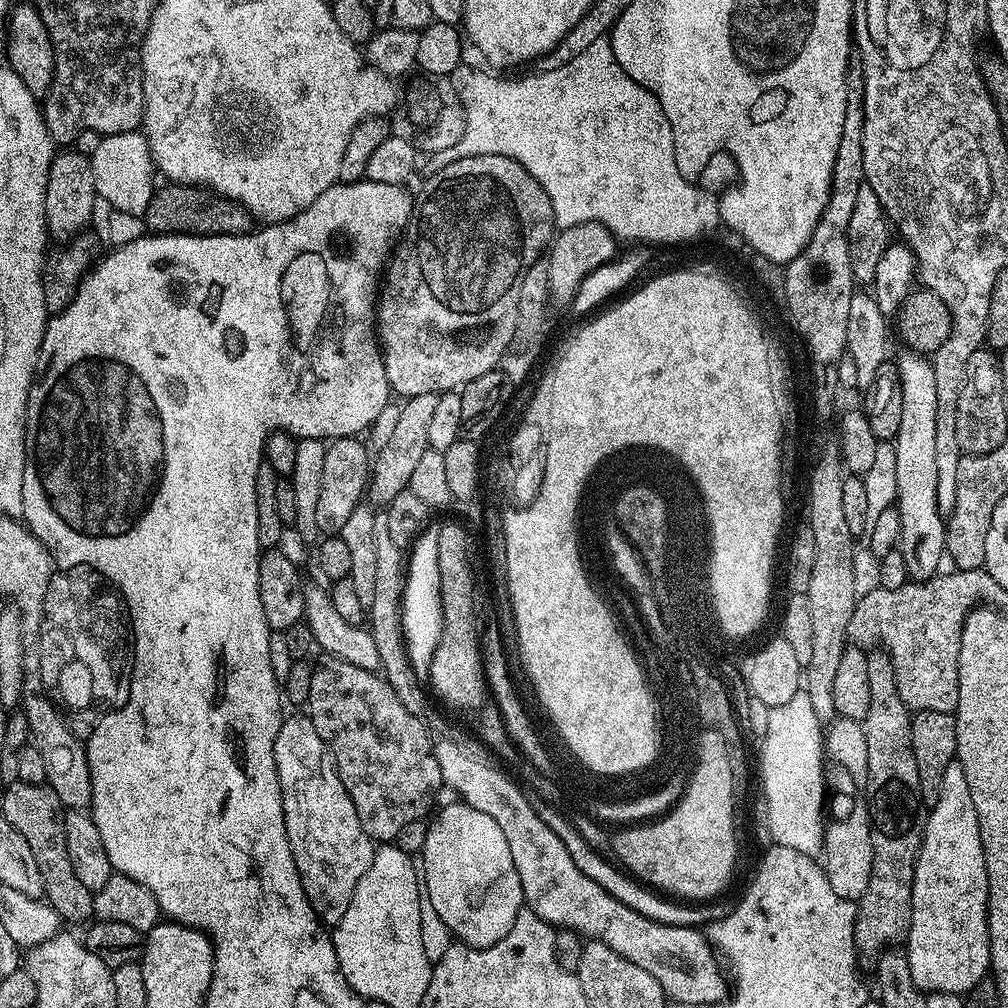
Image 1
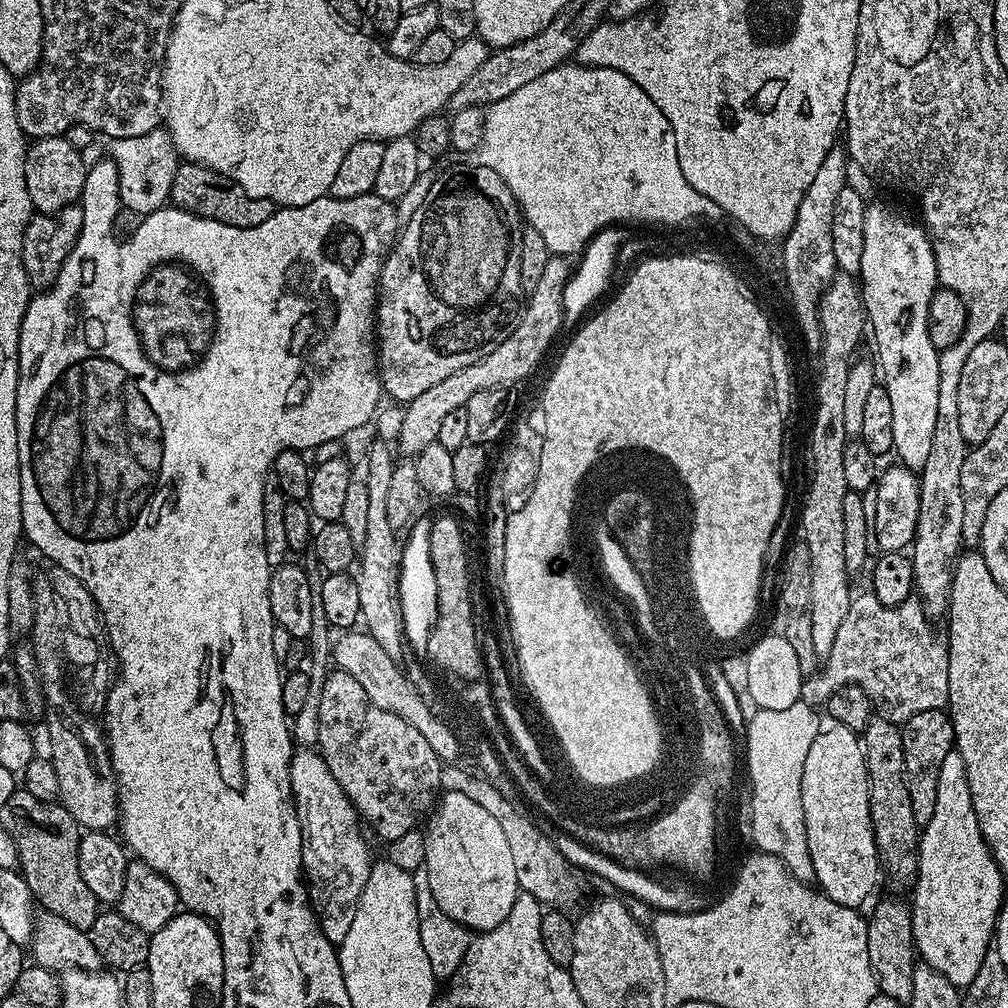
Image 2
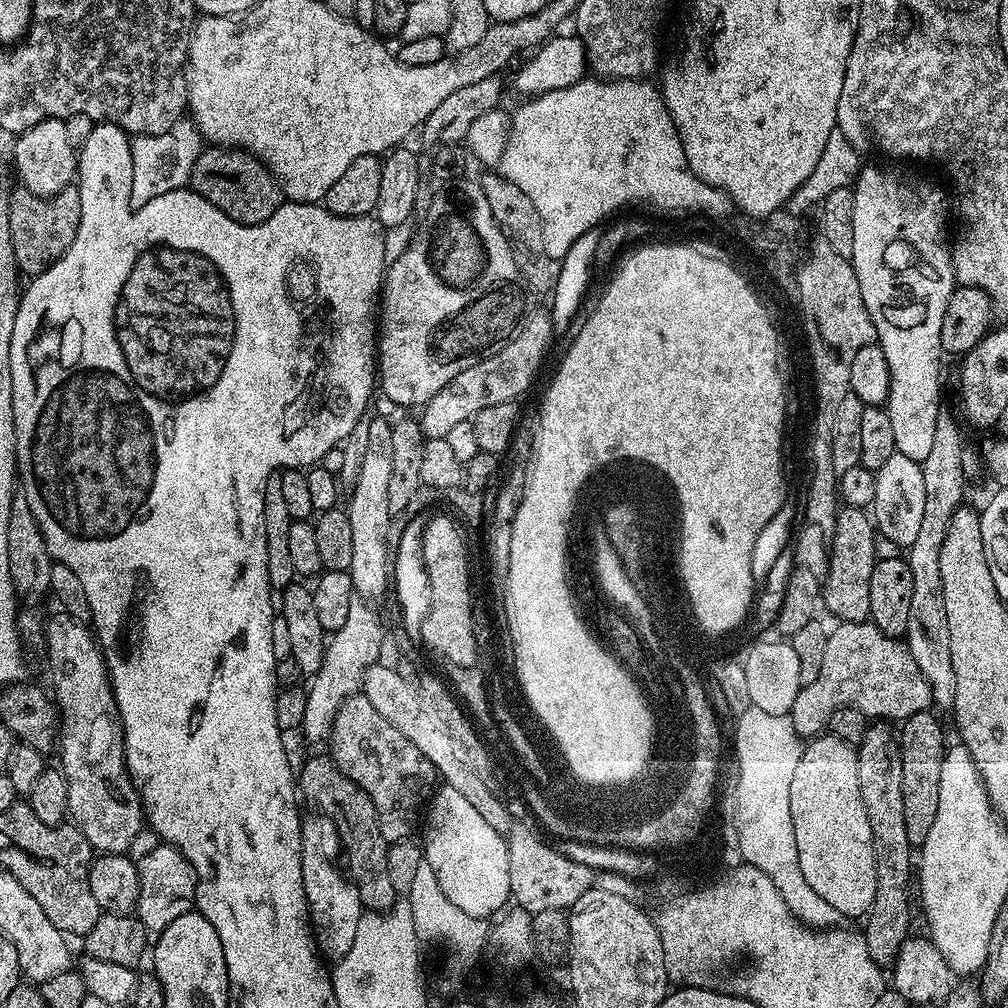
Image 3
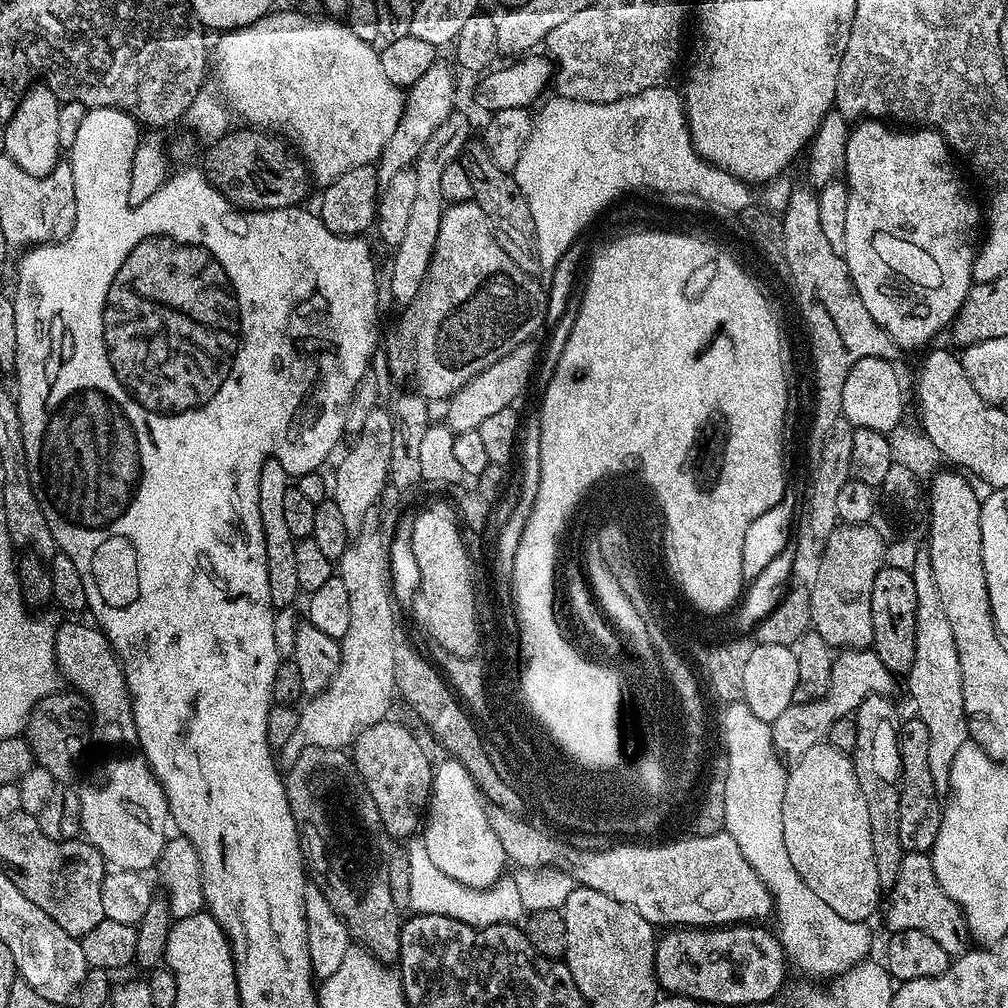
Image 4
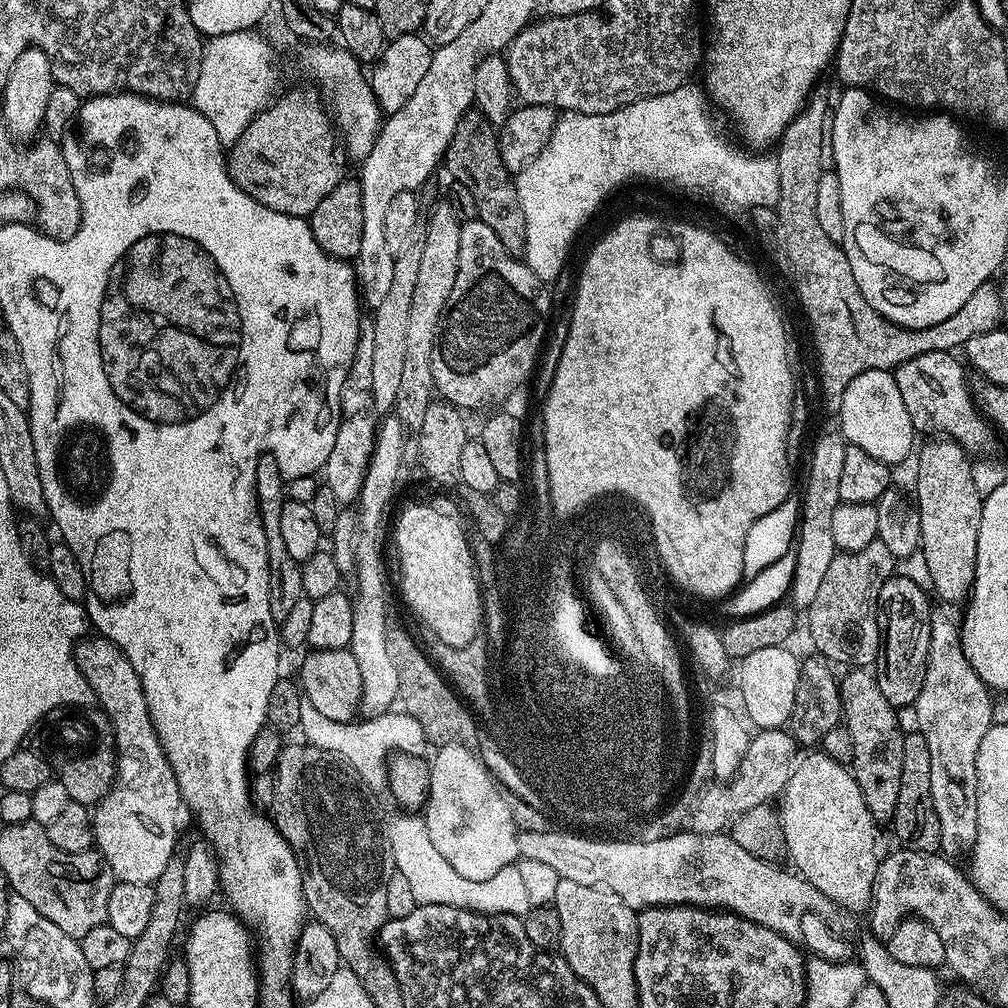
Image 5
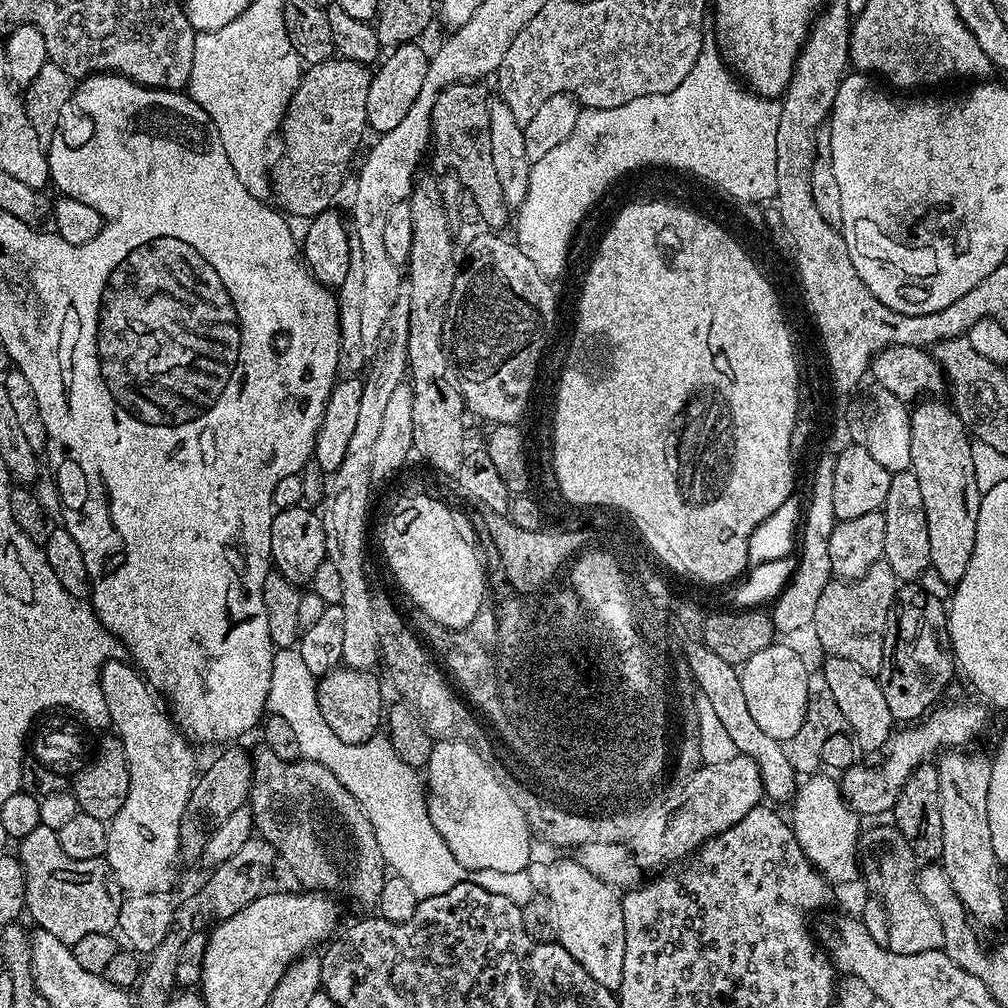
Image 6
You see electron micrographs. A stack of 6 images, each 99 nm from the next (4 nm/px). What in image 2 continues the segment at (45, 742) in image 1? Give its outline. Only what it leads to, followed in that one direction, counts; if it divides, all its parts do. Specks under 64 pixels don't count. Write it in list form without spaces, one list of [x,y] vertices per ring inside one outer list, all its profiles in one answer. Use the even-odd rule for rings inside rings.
[[[64,720],[47,721],[48,740],[52,743],[50,759],[54,766],[54,774],[58,774],[58,802],[72,817],[76,823],[83,826],[89,832],[102,832],[109,826],[115,825],[120,815],[120,805],[116,798],[116,776],[112,772],[112,764],[108,761],[108,745],[103,735],[97,734],[92,740],[92,756],[88,753],[88,744],[67,724]]]

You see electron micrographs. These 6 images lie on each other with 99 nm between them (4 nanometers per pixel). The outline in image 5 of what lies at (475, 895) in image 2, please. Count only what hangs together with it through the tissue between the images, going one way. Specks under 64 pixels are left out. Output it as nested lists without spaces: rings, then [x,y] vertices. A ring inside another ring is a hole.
[[[442,745],[435,749],[436,757],[431,757],[430,790],[428,800],[422,809],[424,825],[430,834],[430,842],[438,849],[438,854],[462,874],[467,880],[485,880],[494,878],[498,870],[516,864],[518,850],[518,829],[516,817],[512,815],[512,807],[508,805],[508,796],[498,787],[485,767],[483,761],[469,745]]]

